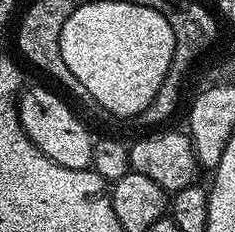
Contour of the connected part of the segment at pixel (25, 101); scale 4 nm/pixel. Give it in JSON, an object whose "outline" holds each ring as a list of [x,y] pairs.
{"outline":[[[29,88],[17,100],[19,125],[25,135],[37,146],[37,150],[41,150],[41,154],[53,162],[69,170],[90,169],[93,143],[90,130],[75,117],[74,110],[57,93],[50,92],[47,88]]]}

